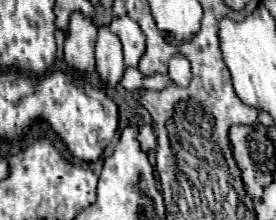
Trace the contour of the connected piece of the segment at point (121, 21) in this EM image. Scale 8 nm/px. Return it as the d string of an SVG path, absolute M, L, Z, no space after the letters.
M120 16L120 18L114 18L108 28L112 28L112 32L116 32L116 36L122 42L124 64L138 66L138 60L142 58L146 48L146 40L140 26L130 16Z

